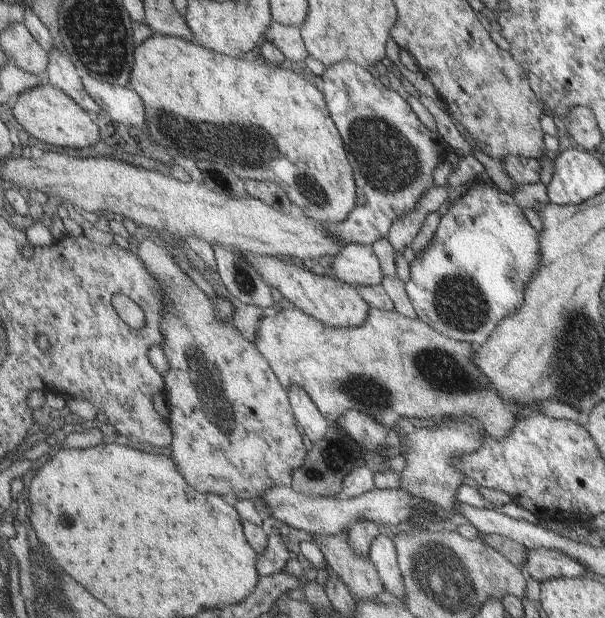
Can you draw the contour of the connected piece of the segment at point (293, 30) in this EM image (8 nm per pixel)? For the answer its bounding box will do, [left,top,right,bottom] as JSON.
[264,20,310,65]

